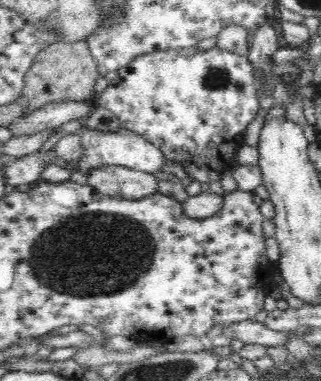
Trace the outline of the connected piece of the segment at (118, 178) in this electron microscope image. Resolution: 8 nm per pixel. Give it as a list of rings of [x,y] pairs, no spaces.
[[[122,166],[92,168],[87,179],[87,183],[97,192],[114,198],[140,200],[158,193],[158,180],[153,173]]]

